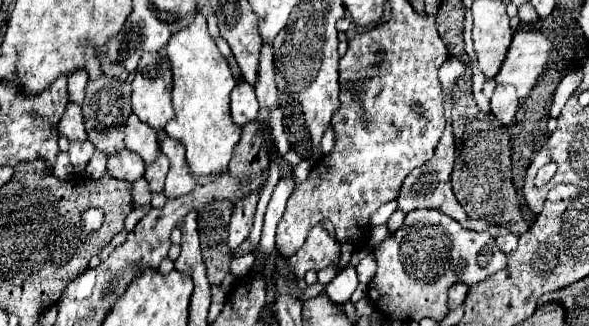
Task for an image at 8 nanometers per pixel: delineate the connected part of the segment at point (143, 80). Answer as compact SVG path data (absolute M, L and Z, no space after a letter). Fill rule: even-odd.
M143 53L131 83L133 113L155 129L175 117L171 103L171 67L157 53Z

